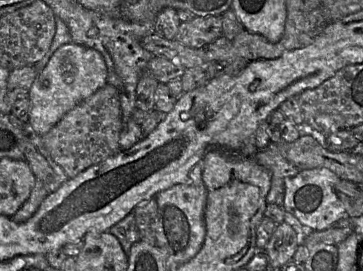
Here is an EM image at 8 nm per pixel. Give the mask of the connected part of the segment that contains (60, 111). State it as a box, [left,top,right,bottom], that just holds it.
[28,43,107,136]

